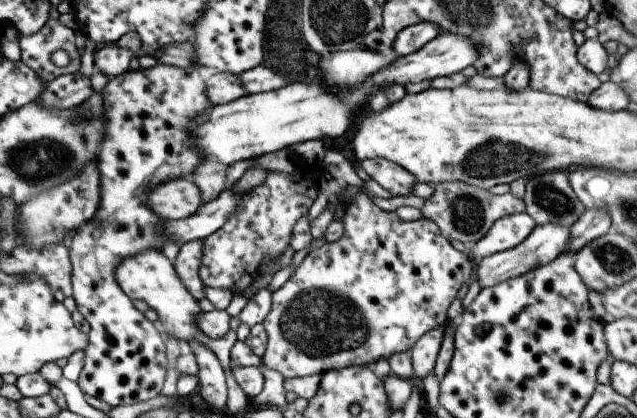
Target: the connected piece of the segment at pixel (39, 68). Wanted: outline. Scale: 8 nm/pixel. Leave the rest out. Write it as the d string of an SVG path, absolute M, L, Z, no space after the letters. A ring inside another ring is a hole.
M49 16L47 23L35 35L24 36L18 31L17 34L22 62L45 83L80 70L81 56L75 44L76 34L59 20ZM57 50L65 50L69 54L71 62L67 67L57 68L51 62L51 55Z

